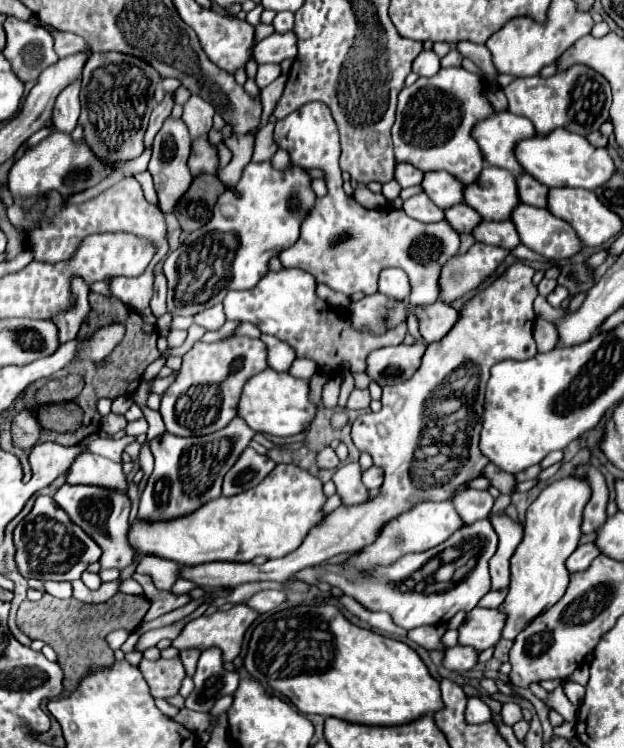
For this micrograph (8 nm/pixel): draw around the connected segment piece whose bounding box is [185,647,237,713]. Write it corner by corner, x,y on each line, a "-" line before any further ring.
211,647
201,653
193,681
197,693
191,693
185,699
185,707
201,713
209,713
219,697
233,695
233,691
237,689
229,687
229,673
223,669
221,651
217,647

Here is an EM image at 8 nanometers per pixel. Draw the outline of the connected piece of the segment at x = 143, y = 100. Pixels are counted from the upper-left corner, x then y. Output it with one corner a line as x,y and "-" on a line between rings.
93,53
83,67
81,83
81,117
83,137
91,153
105,163
123,163
143,153
143,135
149,123
153,93
159,83
159,75
145,61
111,53

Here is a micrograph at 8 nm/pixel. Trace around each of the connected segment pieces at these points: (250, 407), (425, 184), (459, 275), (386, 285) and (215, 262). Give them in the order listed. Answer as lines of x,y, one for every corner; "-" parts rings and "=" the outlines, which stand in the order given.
267,367
265,371
261,371
245,383
239,401
239,417
243,417
247,425
259,433
275,437
297,435
305,431
317,415
317,405
309,401
309,391
309,379
299,379
289,373
277,373
=
429,171
423,175
421,187
425,195
441,209
453,207
459,201
463,201
463,185
443,171
=
475,243
465,253
465,257
455,255
455,259
451,259
447,267
443,267
441,301
451,303
467,295
471,289
483,283
489,277
489,273
493,273
507,255
509,255
507,249
485,243
=
387,269
379,277
379,291
393,299
409,299
411,285
407,279
407,273
401,269
=
249,163
243,169
241,181
235,191
231,191
229,203
233,205
233,213
223,207
223,195
217,199
213,207
213,217
201,227
187,235
187,239
167,255
163,263
163,271
167,277
167,311
171,315
197,315
217,303
223,301
225,293
231,289
251,289
255,283
269,271
267,263
271,257
279,255
279,251
291,247
295,239
299,239
299,227
303,215
313,207
315,193
311,191
311,177
305,169
293,167
289,171
277,171
271,163

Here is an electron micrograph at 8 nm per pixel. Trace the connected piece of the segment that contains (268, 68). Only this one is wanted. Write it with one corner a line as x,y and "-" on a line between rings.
263,63
263,65
259,65
259,69
257,69
257,85
259,85
259,89
267,87
279,75
281,75
281,65
277,65
277,63
269,63
269,65

